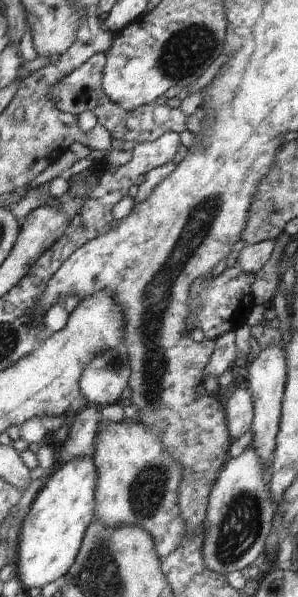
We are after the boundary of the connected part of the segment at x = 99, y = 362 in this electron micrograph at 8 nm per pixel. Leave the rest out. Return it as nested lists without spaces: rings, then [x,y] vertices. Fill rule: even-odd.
[[[123,345],[117,350],[99,352],[85,368],[79,380],[81,394],[90,404],[112,405],[129,384],[129,357]]]

